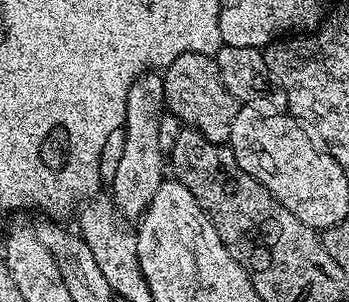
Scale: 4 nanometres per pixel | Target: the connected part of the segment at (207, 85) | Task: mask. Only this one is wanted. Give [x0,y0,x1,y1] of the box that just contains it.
[163,52,238,144]

